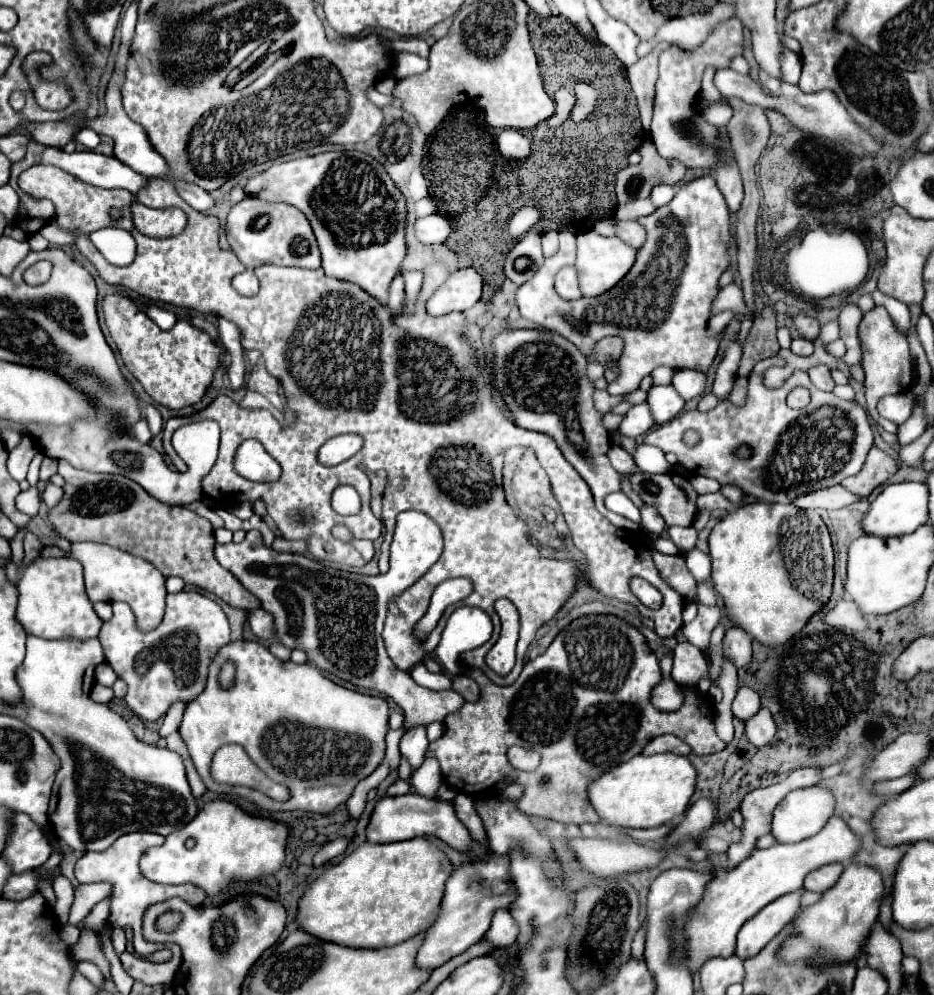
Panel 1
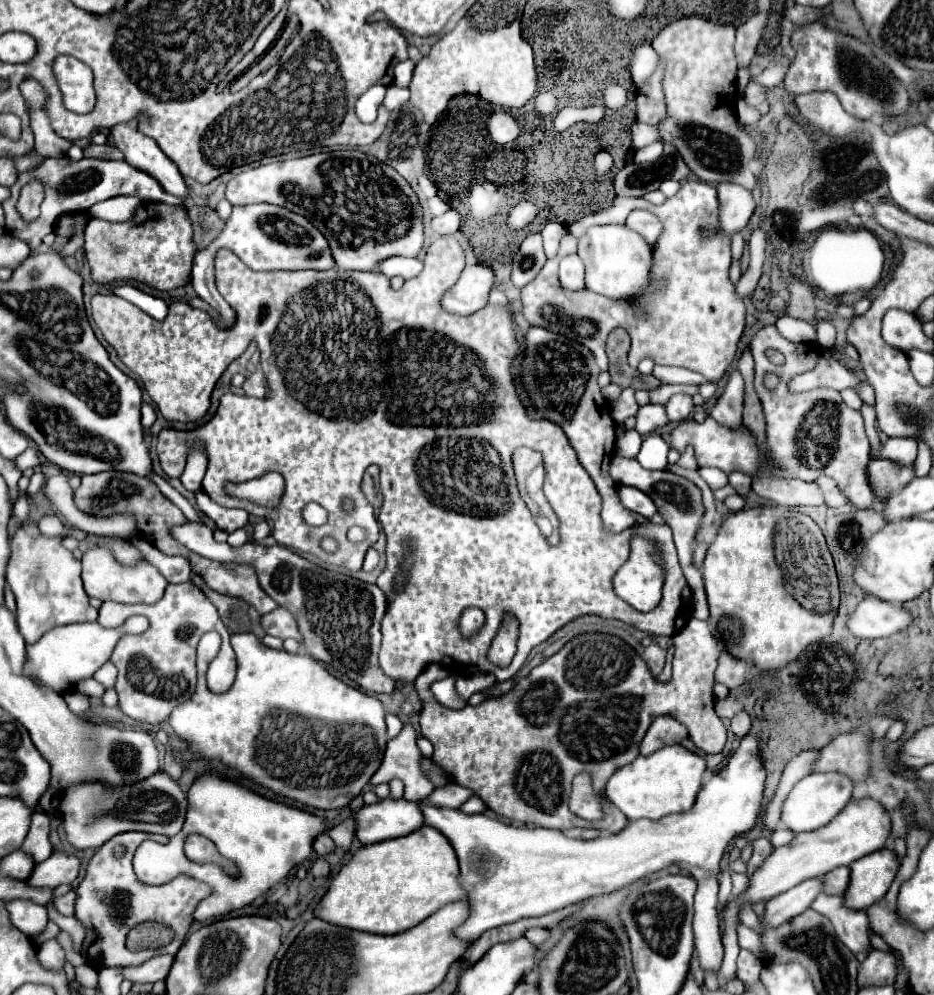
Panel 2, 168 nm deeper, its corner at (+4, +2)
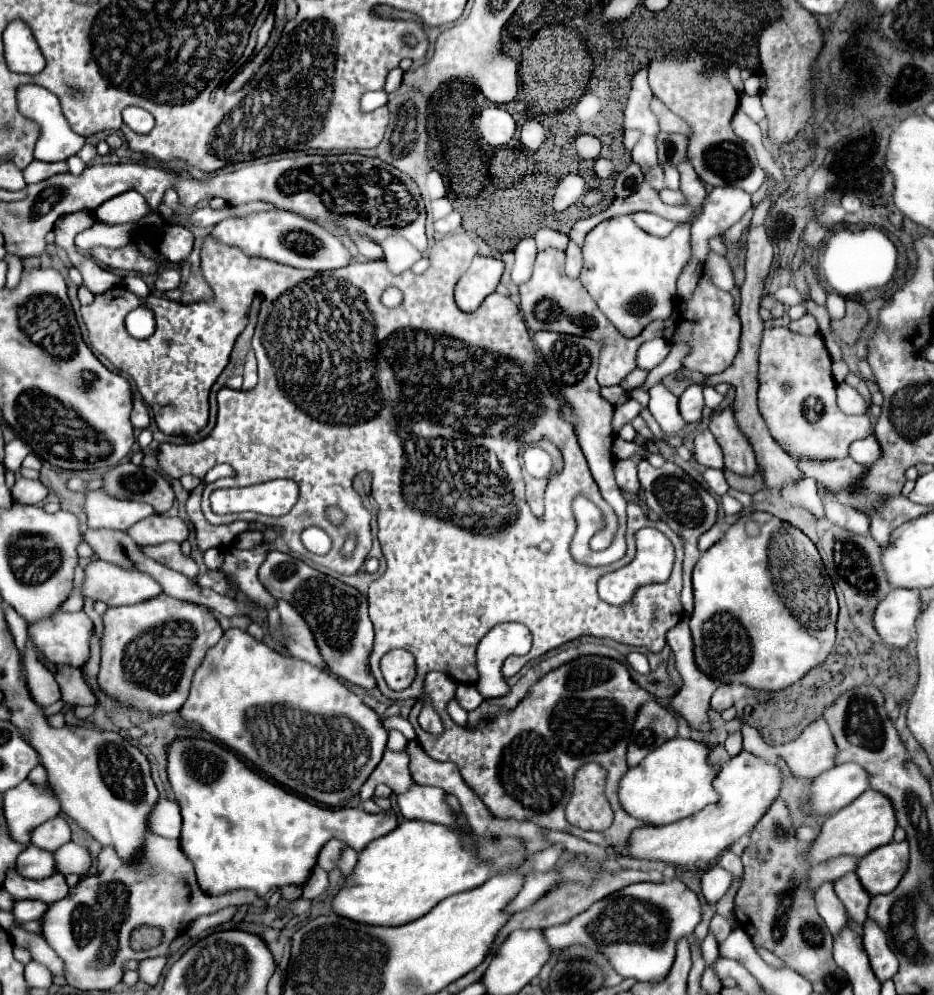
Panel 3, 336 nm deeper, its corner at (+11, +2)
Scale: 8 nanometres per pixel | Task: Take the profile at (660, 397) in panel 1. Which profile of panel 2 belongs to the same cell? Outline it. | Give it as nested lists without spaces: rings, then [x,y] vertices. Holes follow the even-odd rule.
[[[675,394],[665,404],[665,412],[667,412],[667,416],[669,416],[671,422],[681,422],[681,420],[685,420],[685,418],[691,416],[693,406],[695,404],[693,404],[691,396],[687,396],[687,394]]]

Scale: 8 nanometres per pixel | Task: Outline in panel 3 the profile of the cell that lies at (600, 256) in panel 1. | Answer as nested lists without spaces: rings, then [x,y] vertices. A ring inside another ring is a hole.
[[[630,216],[598,224],[582,246],[584,268],[580,282],[598,308],[628,338],[640,334],[652,320],[668,320],[676,304],[676,280],[692,258],[692,222],[678,224],[666,238],[646,234]]]

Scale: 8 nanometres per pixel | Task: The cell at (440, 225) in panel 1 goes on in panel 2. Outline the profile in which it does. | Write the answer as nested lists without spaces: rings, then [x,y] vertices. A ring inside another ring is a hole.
[[[449,210],[449,212],[433,218],[433,220],[431,220],[431,228],[433,228],[433,232],[437,232],[437,234],[441,234],[441,236],[445,236],[445,234],[455,234],[455,232],[459,230],[459,220],[461,220],[459,214],[457,214],[455,210]]]

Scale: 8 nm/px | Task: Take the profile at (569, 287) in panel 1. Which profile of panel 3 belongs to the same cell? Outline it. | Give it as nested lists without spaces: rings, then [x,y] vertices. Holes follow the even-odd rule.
[[[570,244],[568,250],[566,250],[568,258],[566,258],[566,274],[570,278],[578,278],[580,270],[582,270],[582,254],[580,254],[580,248],[576,244]]]

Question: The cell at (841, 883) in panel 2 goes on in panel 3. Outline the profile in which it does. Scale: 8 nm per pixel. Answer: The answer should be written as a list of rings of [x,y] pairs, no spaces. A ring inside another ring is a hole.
[[[854,872],[846,874],[846,878],[840,878],[834,882],[834,890],[836,890],[836,896],[842,900],[842,904],[846,906],[852,922],[864,924],[868,918],[866,912],[868,912],[868,904],[872,896],[864,890],[858,876]]]

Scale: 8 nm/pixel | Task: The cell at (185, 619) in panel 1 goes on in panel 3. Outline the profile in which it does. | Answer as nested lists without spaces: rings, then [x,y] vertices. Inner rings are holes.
[[[158,594],[132,606],[108,608],[102,616],[102,662],[98,684],[124,704],[144,712],[174,712],[188,698],[190,682],[206,652],[222,638],[214,614],[200,604]]]

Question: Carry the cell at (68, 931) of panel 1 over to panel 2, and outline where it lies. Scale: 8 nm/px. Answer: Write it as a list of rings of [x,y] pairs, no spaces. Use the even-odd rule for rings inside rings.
[[[51,938],[39,946],[37,958],[47,970],[61,970],[65,962],[65,950],[55,942],[55,938]]]

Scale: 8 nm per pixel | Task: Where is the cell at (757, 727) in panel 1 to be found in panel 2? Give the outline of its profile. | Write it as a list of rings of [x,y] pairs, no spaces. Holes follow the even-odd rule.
[[[753,732],[745,734],[741,740],[739,750],[731,756],[729,764],[713,774],[699,790],[697,800],[691,810],[669,814],[657,822],[651,820],[635,820],[629,822],[621,832],[615,834],[601,834],[593,840],[573,838],[561,830],[551,828],[517,828],[507,826],[495,818],[487,818],[485,814],[465,814],[461,810],[451,808],[435,808],[429,804],[421,804],[425,814],[425,824],[437,828],[453,846],[459,858],[459,884],[467,892],[465,902],[469,904],[469,916],[463,926],[455,928],[455,936],[463,942],[473,942],[483,932],[517,922],[521,918],[545,916],[549,912],[561,910],[565,906],[577,904],[587,900],[589,896],[609,894],[613,890],[625,888],[631,882],[645,878],[653,872],[659,872],[671,864],[677,864],[681,870],[687,870],[697,880],[697,894],[695,894],[695,918],[693,918],[693,936],[695,936],[695,950],[699,956],[699,964],[703,972],[719,972],[723,962],[723,946],[719,934],[719,914],[717,914],[717,874],[719,862],[723,856],[725,846],[739,834],[745,834],[757,824],[757,816],[761,810],[763,798],[763,782],[765,770],[759,760],[759,742]]]

